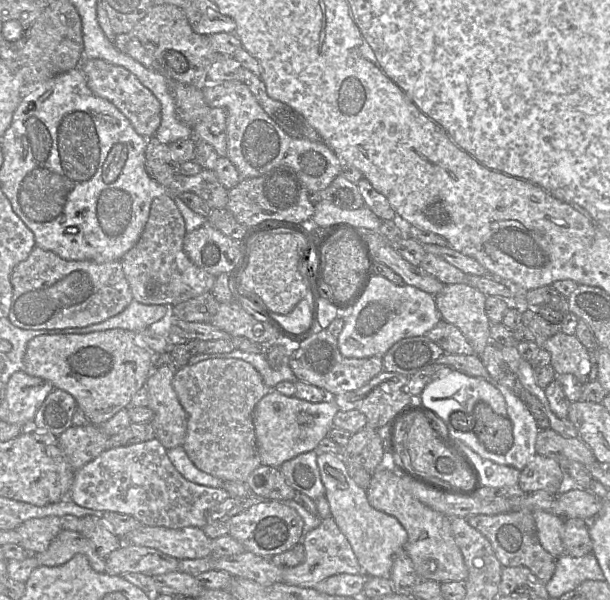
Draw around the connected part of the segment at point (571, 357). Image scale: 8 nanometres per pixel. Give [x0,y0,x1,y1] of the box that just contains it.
[539,331,592,384]

